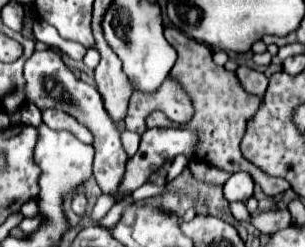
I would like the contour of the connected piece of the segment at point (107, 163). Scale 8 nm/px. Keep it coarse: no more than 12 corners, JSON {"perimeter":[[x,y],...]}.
{"perimeter":[[51,50],[25,62],[27,102],[95,136],[93,176],[117,194],[127,154],[99,90]]}

